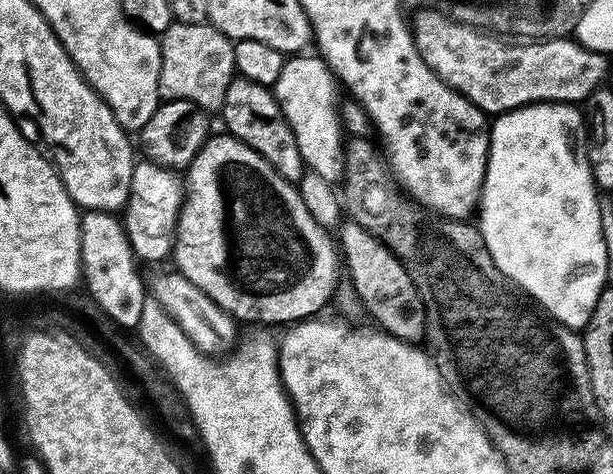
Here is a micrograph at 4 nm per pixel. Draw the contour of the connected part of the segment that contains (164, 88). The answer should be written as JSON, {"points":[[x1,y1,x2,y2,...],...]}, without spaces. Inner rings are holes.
{"points":[[173,21,170,28,166,28,160,39,160,97,164,100,193,102,201,110,220,112,224,109,226,88,230,88,236,74,234,64,234,42,227,38,222,31,208,22,202,24,182,24]]}

